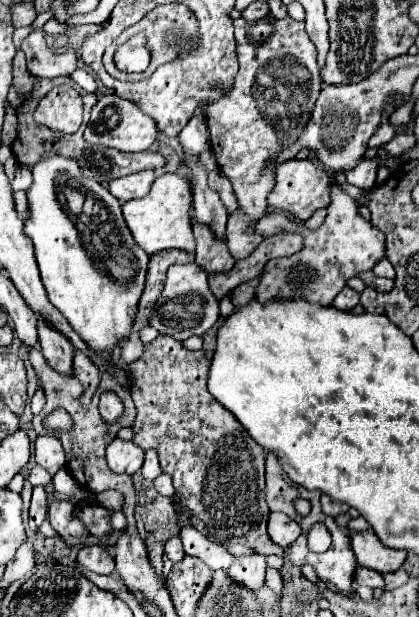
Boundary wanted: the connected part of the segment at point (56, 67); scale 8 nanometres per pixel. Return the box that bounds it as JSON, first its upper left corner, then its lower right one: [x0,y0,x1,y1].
[20,34,78,77]

